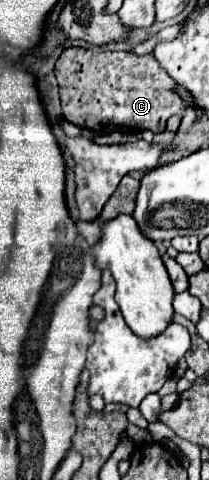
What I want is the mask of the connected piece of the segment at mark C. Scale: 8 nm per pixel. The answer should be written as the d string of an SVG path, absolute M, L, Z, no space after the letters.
M68 47L56 61L56 79L60 87L62 111L64 117L80 127L96 129L96 133L112 133L112 131L164 131L168 117L182 115L184 103L172 93L172 79L160 67L152 55L134 55L132 51L92 51L84 47Z

